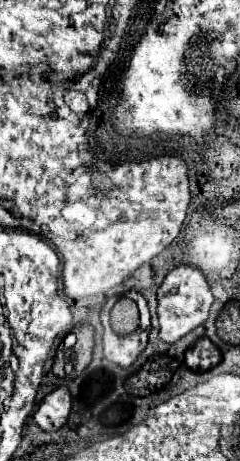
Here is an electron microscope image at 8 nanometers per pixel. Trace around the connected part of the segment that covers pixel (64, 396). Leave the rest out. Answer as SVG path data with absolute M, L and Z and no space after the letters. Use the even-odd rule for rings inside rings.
M57 387L41 401L33 419L43 431L51 433L61 429L67 423L69 411L71 411L71 395L67 387Z

